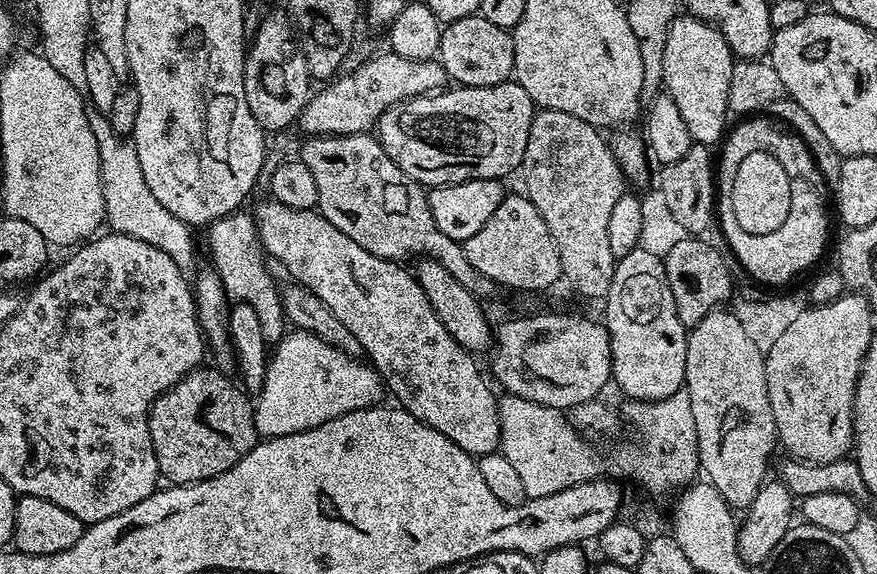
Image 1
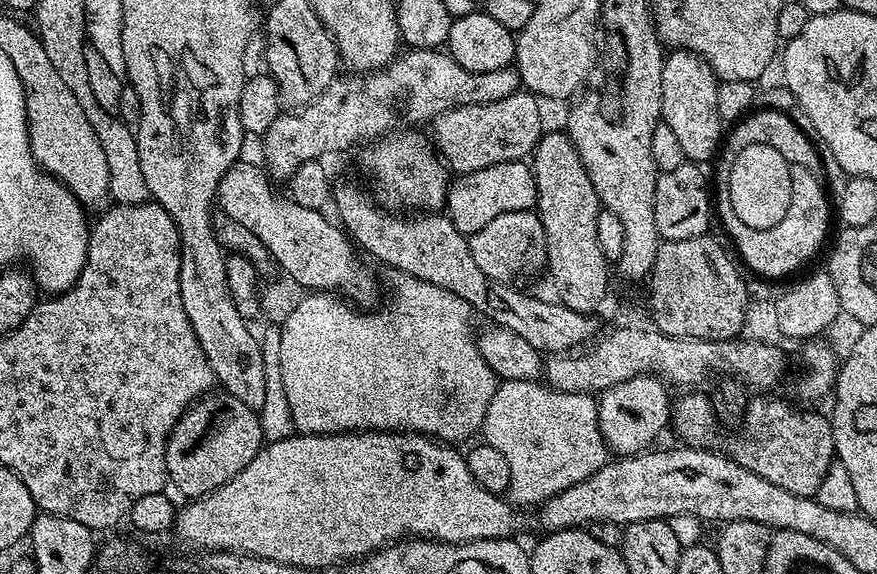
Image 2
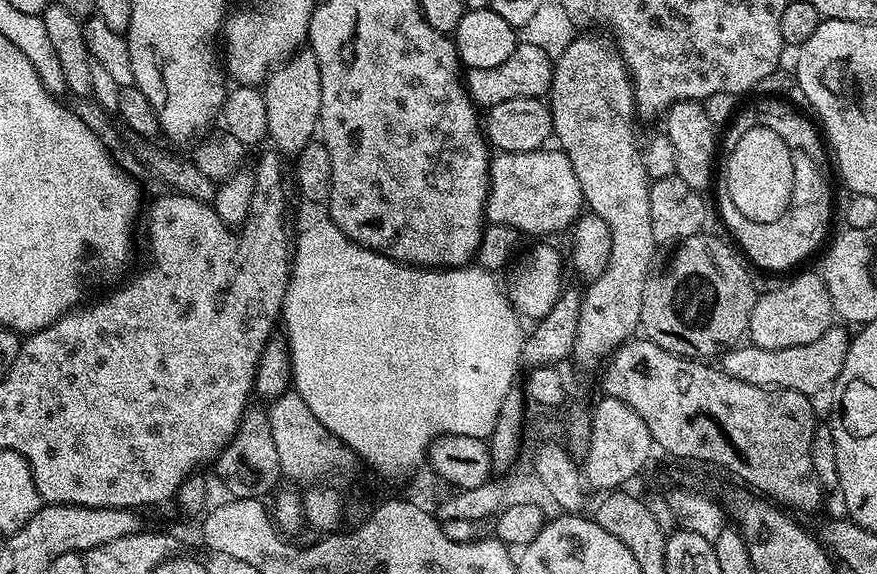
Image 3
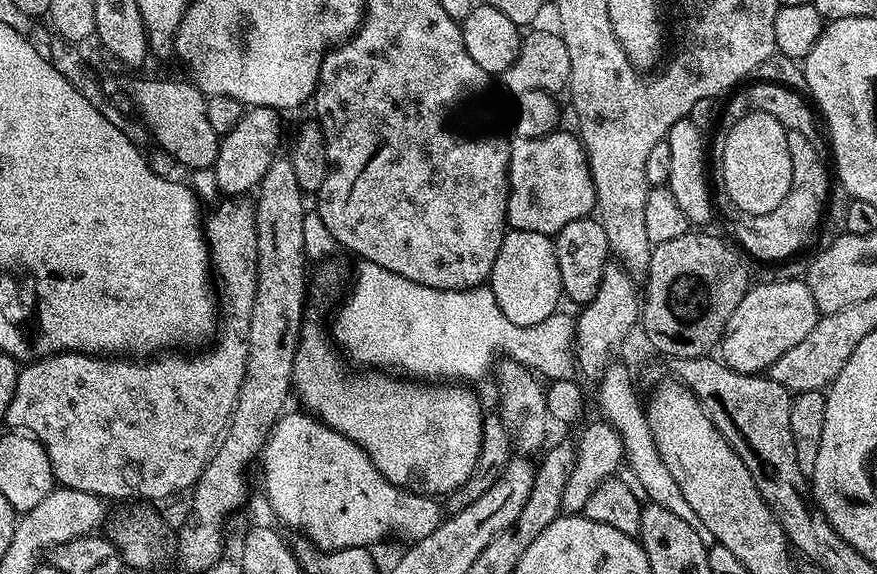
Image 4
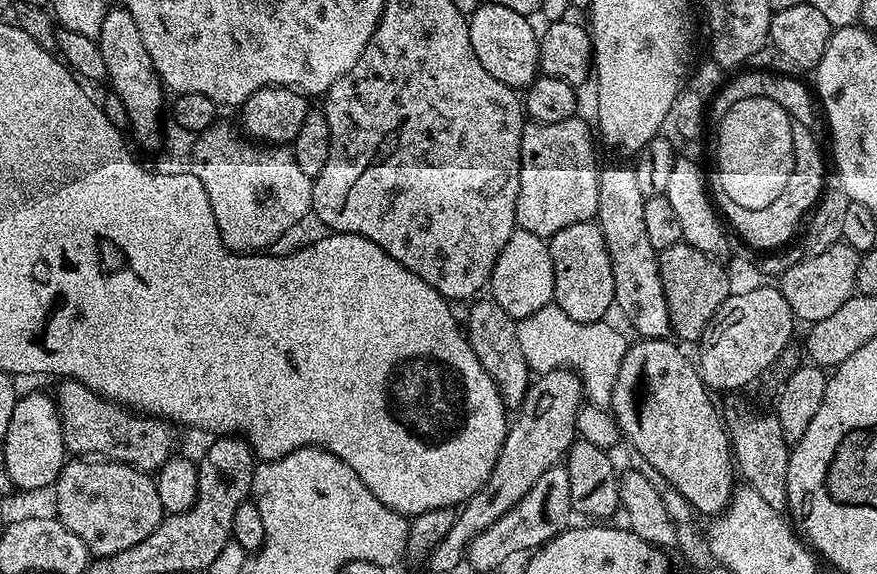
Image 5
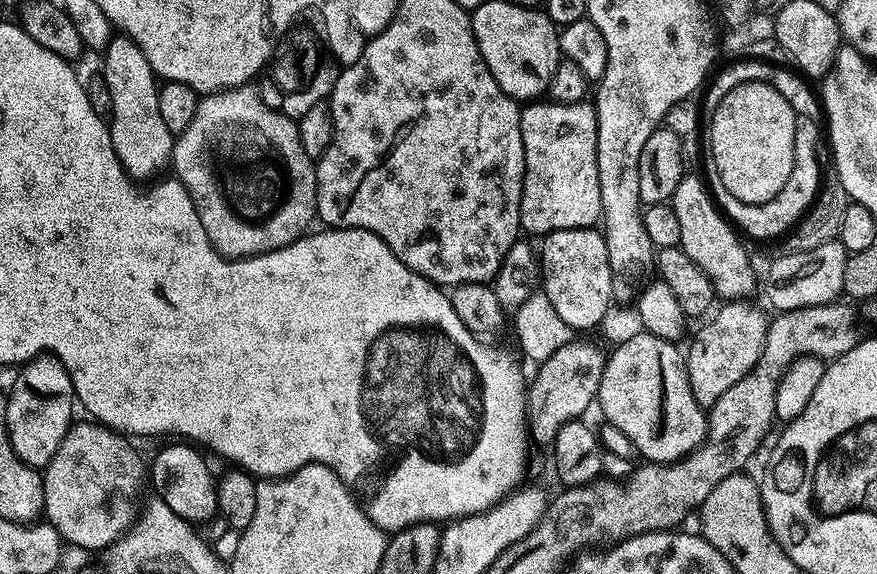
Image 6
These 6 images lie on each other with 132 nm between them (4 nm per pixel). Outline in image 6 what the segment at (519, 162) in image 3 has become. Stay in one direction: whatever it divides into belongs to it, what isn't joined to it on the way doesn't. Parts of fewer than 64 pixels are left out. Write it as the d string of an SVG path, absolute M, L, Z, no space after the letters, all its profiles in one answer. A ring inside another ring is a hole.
M532 102L520 110L524 147L524 189L520 227L543 238L550 232L590 228L601 219L602 194L598 186L598 130L591 103Z

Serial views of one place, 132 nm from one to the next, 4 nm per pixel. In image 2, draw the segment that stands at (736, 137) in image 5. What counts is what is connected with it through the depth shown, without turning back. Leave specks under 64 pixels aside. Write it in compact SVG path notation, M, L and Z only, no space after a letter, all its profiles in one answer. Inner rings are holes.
M746 146L730 169L730 206L738 222L746 222L754 230L778 226L790 210L792 197L792 165L770 146Z

